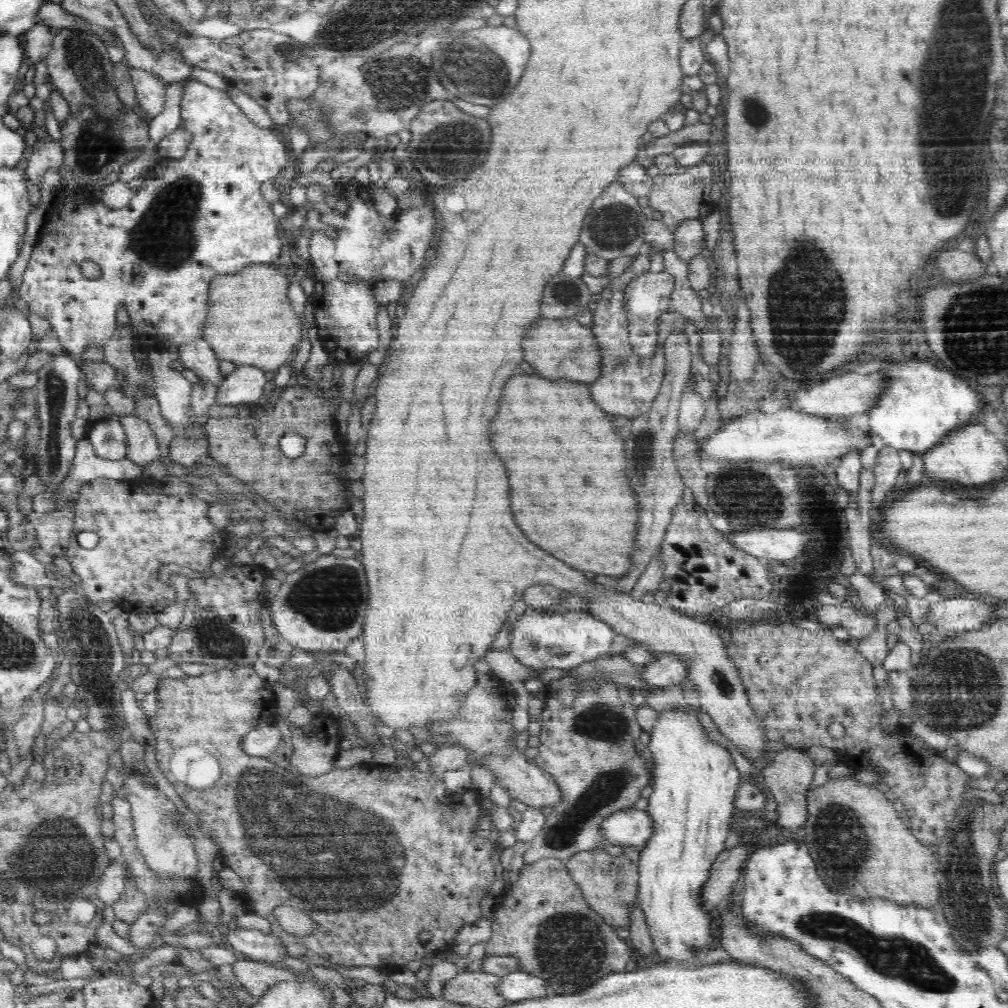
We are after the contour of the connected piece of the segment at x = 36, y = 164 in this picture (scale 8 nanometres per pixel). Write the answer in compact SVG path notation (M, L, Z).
M50 135L44 139L37 138L37 143L32 147L32 154L30 154L27 161L26 176L31 182L40 186L46 170L50 170L50 168L58 169L63 164L62 147Z

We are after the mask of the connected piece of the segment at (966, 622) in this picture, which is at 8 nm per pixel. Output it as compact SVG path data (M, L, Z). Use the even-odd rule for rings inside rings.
M950 598L931 604L926 621L934 628L943 628L949 635L979 629L992 620L992 604L982 604L966 598Z

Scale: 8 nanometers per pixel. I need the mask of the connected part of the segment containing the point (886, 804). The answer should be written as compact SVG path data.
M852 777L829 780L821 787L814 787L805 794L808 819L805 823L805 836L801 839L808 847L809 854L816 864L817 873L830 890L840 895L850 895L858 899L884 898L900 905L920 905L924 908L936 906L941 896L938 879L933 868L933 851L921 843L898 817L893 803L885 794L854 781Z

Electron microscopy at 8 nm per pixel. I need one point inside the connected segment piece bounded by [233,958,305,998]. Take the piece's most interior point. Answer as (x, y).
(257, 976)

